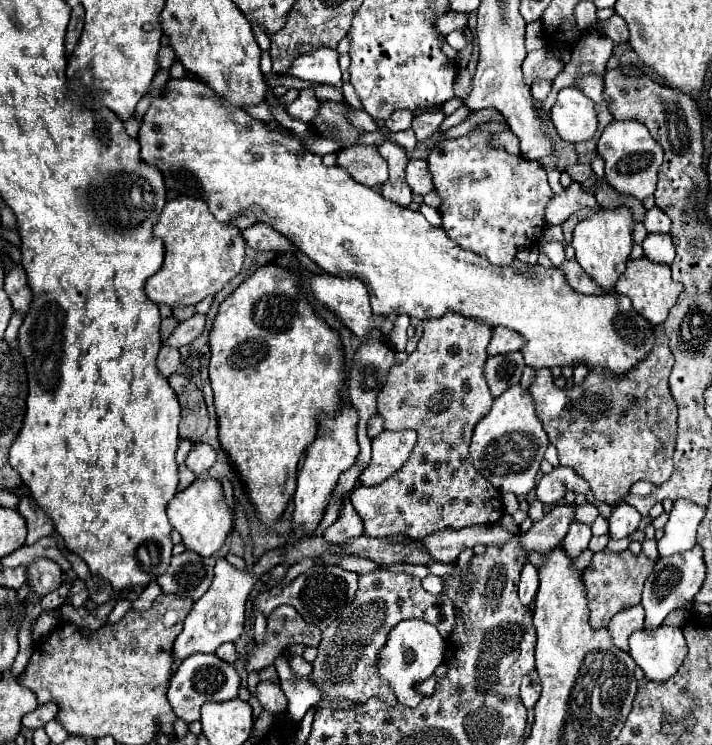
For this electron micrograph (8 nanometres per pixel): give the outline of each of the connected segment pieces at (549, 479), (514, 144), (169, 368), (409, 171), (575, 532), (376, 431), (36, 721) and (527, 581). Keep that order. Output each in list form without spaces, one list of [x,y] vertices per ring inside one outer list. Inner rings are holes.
[[[562,465],[552,469],[550,473],[546,473],[536,485],[536,497],[544,505],[554,505],[554,503],[562,501],[568,491],[588,493],[590,489],[586,487],[584,479],[578,479],[578,475],[574,475],[574,471],[570,471],[570,467],[562,467]]]
[[[500,131],[500,133],[494,133],[490,137],[490,143],[496,147],[496,149],[504,149],[512,155],[520,155],[520,141],[518,137],[512,133],[512,131]]]
[[[164,345],[164,347],[160,349],[160,353],[158,353],[158,369],[160,369],[160,373],[162,373],[164,377],[170,377],[170,375],[178,369],[180,361],[182,361],[180,351],[174,349],[174,347]]]
[[[412,159],[406,167],[406,183],[410,185],[412,193],[418,193],[418,195],[426,195],[428,191],[432,191],[434,183],[432,183],[428,163],[422,159]]]
[[[574,521],[574,523],[570,523],[568,535],[564,537],[562,547],[564,547],[564,551],[566,551],[572,559],[576,559],[582,551],[588,549],[588,541],[590,541],[590,537],[592,537],[590,527]]]
[[[376,413],[374,417],[370,417],[370,423],[368,423],[368,437],[374,439],[376,435],[380,435],[384,431],[384,419],[380,413]]]
[[[46,703],[46,705],[38,705],[34,711],[30,711],[28,715],[22,717],[22,725],[28,729],[38,729],[44,727],[48,721],[52,721],[58,713],[58,707],[54,703]]]
[[[526,563],[522,567],[520,573],[520,585],[518,585],[518,593],[520,593],[520,601],[524,605],[530,605],[532,599],[536,597],[538,591],[538,569],[532,563]]]

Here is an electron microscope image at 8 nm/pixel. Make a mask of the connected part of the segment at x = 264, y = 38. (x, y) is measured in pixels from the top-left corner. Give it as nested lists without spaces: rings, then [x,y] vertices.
[[[252,23],[252,30],[259,47],[266,52],[270,50],[270,39],[257,23]]]

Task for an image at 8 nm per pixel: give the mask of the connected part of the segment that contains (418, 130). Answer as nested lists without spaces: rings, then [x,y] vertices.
[[[428,111],[428,113],[420,113],[414,117],[412,121],[412,131],[416,133],[416,139],[418,141],[426,141],[430,139],[434,133],[440,131],[440,125],[444,121],[444,113],[442,111]]]

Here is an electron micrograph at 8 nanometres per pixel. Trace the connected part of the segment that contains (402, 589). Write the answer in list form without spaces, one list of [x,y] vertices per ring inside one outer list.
[[[388,569],[360,573],[354,601],[322,631],[318,657],[312,663],[312,681],[322,691],[320,701],[330,701],[336,707],[340,701],[364,705],[370,699],[378,699],[388,707],[394,707],[398,699],[390,683],[378,675],[378,655],[386,645],[390,629],[402,619],[428,621],[438,627],[442,639],[448,639],[454,631],[454,603],[448,595],[426,593],[420,579],[408,573],[394,573]]]

